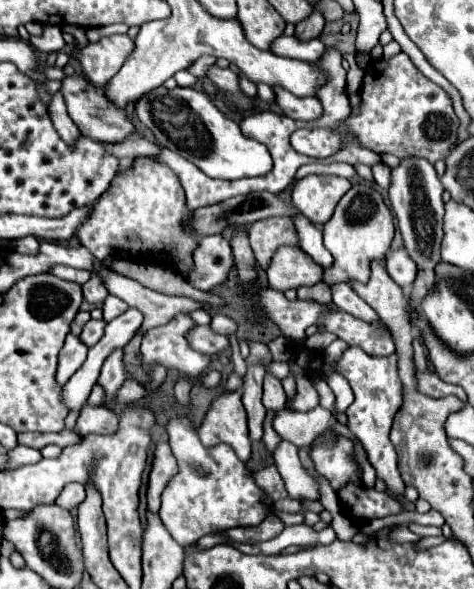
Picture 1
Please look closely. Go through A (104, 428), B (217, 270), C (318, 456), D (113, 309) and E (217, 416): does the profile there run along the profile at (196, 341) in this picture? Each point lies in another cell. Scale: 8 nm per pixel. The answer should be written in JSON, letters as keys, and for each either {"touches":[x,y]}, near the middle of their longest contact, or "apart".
{"A":"apart","B":"apart","C":"apart","D":"apart","E":"apart"}

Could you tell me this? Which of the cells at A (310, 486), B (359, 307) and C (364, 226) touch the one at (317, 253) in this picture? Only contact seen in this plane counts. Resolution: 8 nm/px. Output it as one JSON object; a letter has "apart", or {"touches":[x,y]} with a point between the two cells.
{"A":"apart","B":"apart","C":{"touches":[327,249]}}

